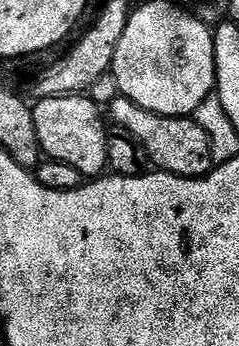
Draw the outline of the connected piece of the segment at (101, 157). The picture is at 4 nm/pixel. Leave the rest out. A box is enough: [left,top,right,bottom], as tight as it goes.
[32,95,108,178]

